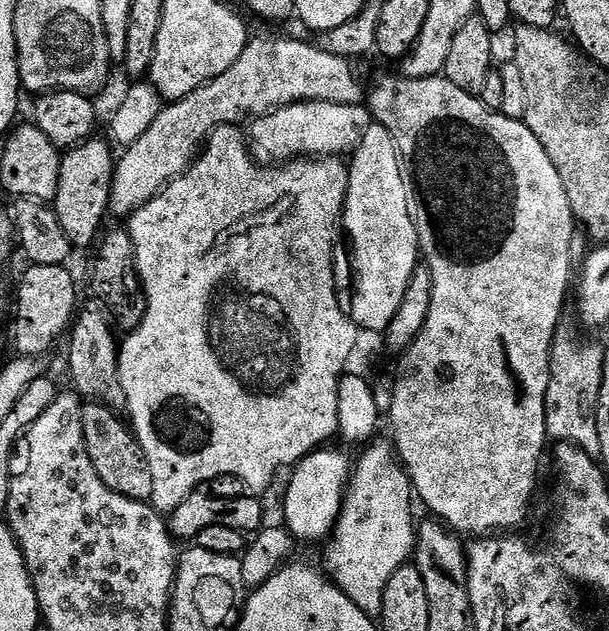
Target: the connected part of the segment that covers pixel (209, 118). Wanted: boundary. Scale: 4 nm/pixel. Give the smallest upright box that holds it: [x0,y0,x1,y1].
[111,37,366,218]

